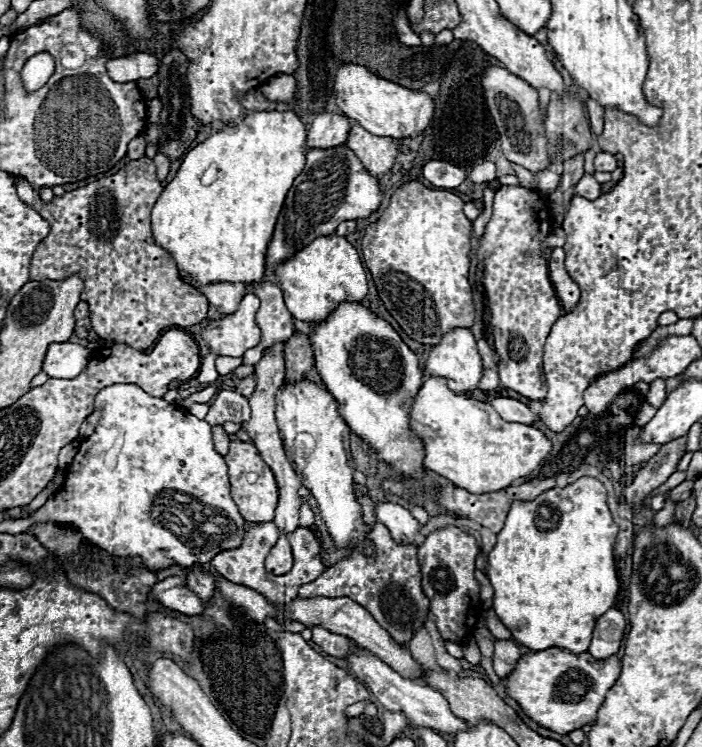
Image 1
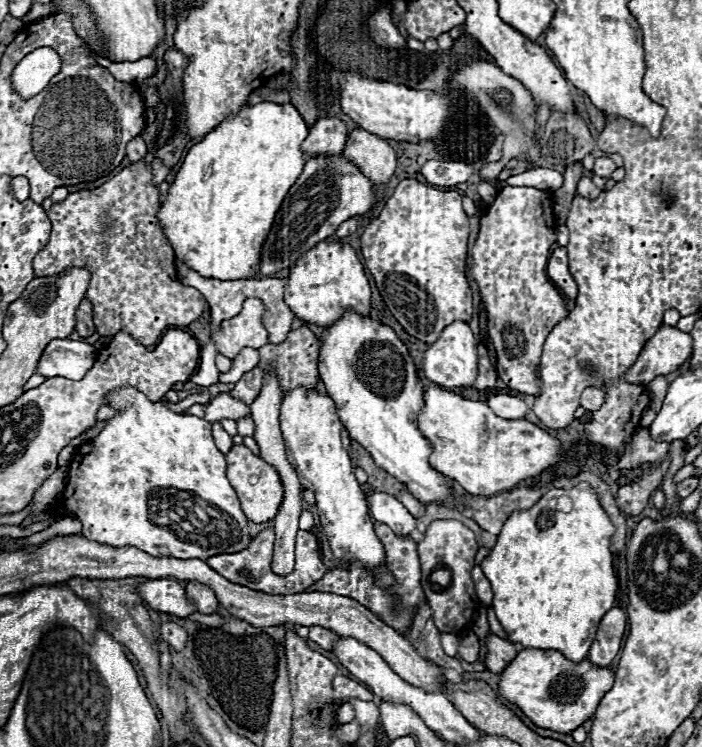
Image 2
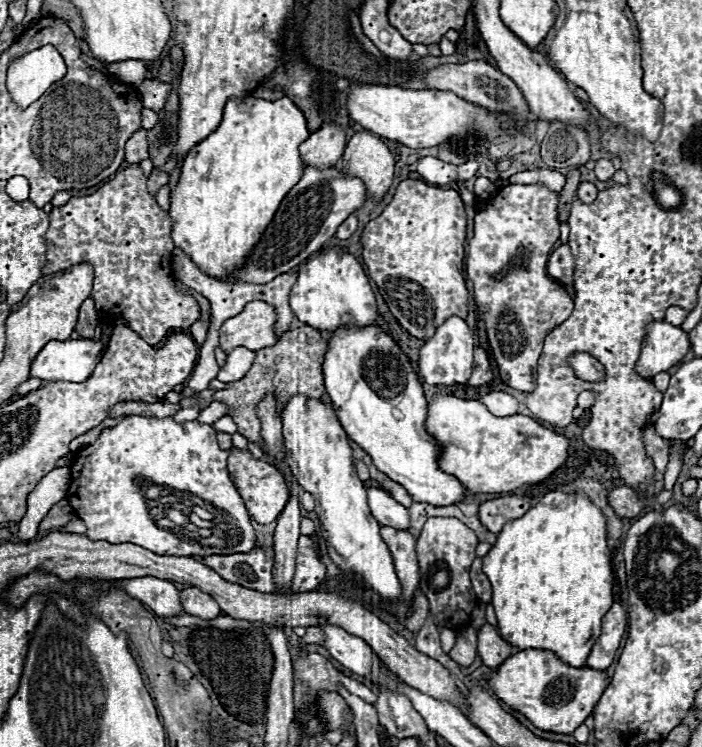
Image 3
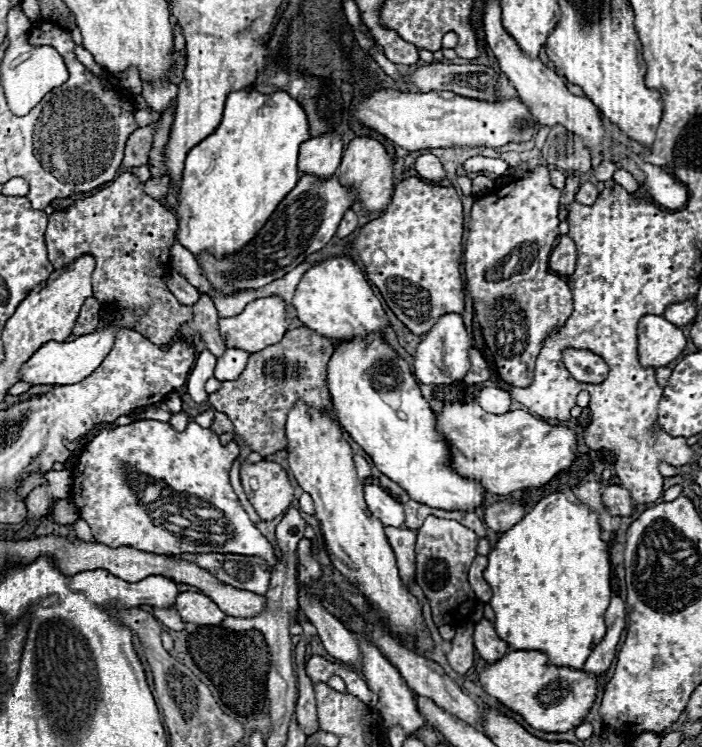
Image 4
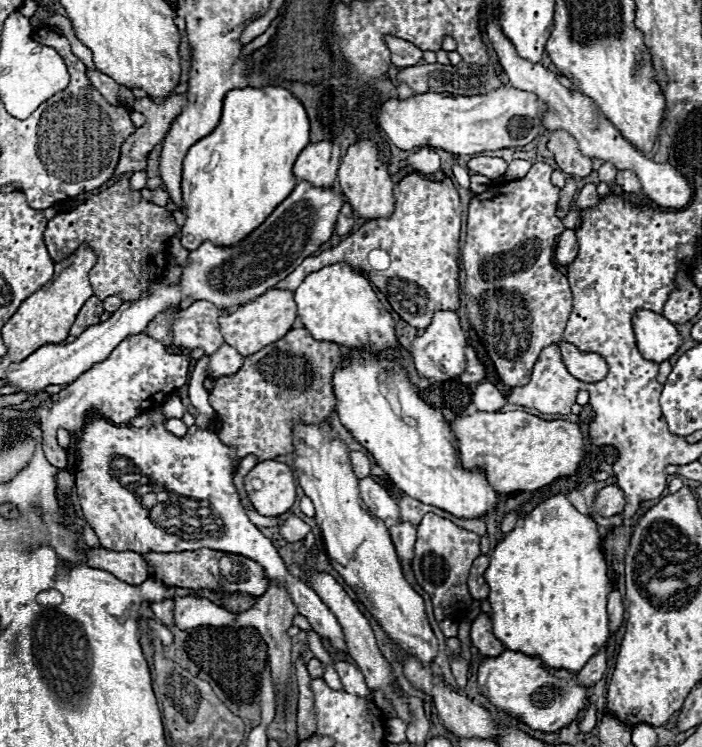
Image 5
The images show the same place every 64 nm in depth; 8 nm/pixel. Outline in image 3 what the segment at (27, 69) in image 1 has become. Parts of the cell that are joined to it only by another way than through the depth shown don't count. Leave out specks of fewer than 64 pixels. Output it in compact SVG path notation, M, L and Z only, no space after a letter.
M34 50L20 56L8 66L8 92L20 108L28 108L36 102L56 80L66 74L62 56L56 52L56 66L50 64L48 52Z

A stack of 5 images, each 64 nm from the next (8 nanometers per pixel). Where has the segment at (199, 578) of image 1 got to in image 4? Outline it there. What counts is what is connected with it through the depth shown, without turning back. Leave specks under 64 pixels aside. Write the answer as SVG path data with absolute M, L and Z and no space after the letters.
M182 592L176 598L176 608L182 620L190 624L220 624L226 614L204 594L200 592Z

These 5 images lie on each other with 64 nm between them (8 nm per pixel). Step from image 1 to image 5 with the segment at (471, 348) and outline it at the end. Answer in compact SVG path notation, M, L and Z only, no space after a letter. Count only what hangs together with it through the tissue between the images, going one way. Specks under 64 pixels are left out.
M438 310L434 314L432 324L418 332L416 340L412 342L412 358L418 370L420 378L434 378L438 382L444 382L446 378L458 378L458 374L462 374L462 370L466 370L466 356L464 356L464 348L466 348L466 334L460 326L460 318L456 312L450 310Z

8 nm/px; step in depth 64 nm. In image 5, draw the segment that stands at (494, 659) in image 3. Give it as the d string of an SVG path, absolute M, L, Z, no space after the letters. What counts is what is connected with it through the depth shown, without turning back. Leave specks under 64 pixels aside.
M480 614L480 616L474 620L470 636L472 636L472 644L474 644L474 646L480 650L480 654L486 656L486 658L496 658L496 656L500 656L500 654L506 650L504 644L492 634L492 622L490 622L490 618L488 618L486 614Z

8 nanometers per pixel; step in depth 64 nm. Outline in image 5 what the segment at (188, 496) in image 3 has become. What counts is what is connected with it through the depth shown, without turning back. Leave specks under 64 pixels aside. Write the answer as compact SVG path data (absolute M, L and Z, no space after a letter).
M92 416L86 428L78 434L78 454L80 464L76 472L76 492L82 506L84 520L96 532L100 544L108 550L138 550L138 554L146 552L182 552L182 550L220 550L246 556L256 560L270 580L278 580L290 592L298 612L308 618L312 630L320 634L326 642L328 650L340 658L350 658L346 638L342 626L336 616L328 610L328 606L318 598L318 594L302 580L294 578L282 558L276 552L272 540L268 540L246 516L240 496L232 484L232 462L236 458L234 446L226 446L218 440L218 436L210 430L202 430L196 424L188 428L186 436L178 438L168 432L162 424L154 426L114 426L100 416Z

